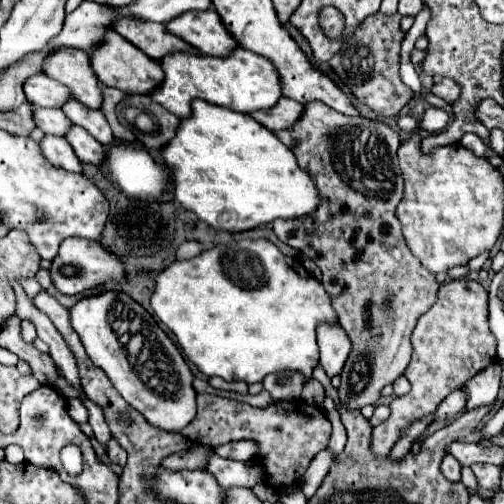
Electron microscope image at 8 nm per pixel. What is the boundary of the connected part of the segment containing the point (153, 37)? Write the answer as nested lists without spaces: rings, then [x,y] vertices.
[[[127,16],[127,18],[117,20],[117,24],[113,24],[113,28],[125,40],[135,44],[145,54],[149,54],[153,60],[161,60],[161,56],[165,56],[169,52],[175,52],[175,50],[187,50],[187,52],[193,52],[193,54],[197,52],[193,46],[189,46],[181,38],[173,36],[171,32],[165,30],[163,24],[157,24],[157,22],[139,24],[131,16]]]

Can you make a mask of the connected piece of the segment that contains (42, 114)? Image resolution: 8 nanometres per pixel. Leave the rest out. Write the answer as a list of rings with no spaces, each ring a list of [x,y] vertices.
[[[35,108],[33,120],[37,128],[53,136],[65,136],[65,132],[71,126],[71,120],[59,108]]]

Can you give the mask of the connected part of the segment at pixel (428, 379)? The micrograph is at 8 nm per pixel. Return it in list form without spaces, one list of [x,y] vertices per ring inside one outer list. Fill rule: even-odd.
[[[471,278],[451,280],[447,284],[443,282],[435,304],[419,318],[419,322],[413,330],[411,342],[413,342],[413,358],[405,370],[405,378],[411,382],[411,390],[405,396],[395,396],[389,404],[391,416],[387,418],[387,422],[373,428],[373,452],[379,456],[385,456],[393,450],[393,444],[399,440],[401,432],[409,424],[413,424],[413,420],[421,420],[421,416],[431,414],[445,396],[449,396],[453,390],[461,388],[467,380],[471,380],[479,372],[483,372],[489,366],[499,362],[497,360],[497,342],[493,340],[491,330],[487,326],[487,290],[477,280],[471,280]]]

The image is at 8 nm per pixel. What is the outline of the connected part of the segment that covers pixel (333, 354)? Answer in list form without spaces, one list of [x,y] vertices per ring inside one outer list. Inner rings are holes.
[[[337,322],[337,324],[321,324],[321,328],[317,328],[317,342],[319,342],[319,350],[321,350],[319,362],[331,378],[335,374],[341,374],[343,364],[351,350],[349,336],[339,326],[341,324]]]

